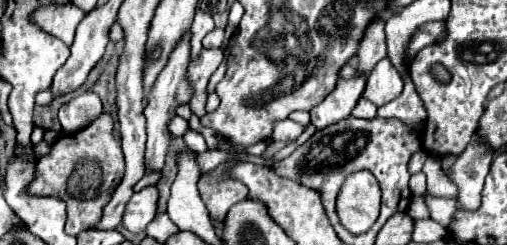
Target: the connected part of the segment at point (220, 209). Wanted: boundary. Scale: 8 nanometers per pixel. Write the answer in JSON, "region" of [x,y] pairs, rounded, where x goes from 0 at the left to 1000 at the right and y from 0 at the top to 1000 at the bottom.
{"region":[[[408,702],[396,718],[389,759],[420,906],[440,898],[448,857],[483,808],[483,759],[475,759],[471,735],[444,735],[444,718],[412,718]]]}

